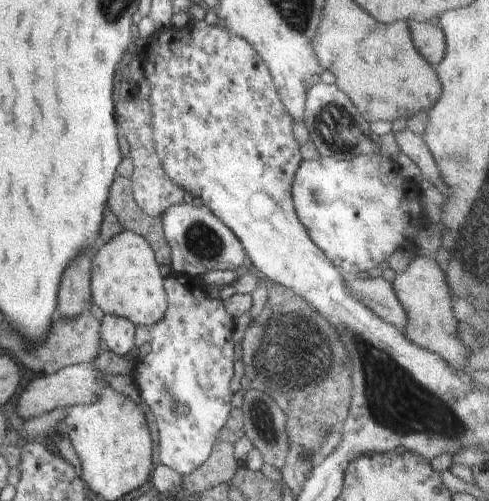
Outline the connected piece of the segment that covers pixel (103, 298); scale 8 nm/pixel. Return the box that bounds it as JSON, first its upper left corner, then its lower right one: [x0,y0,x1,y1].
[90,230,167,326]

